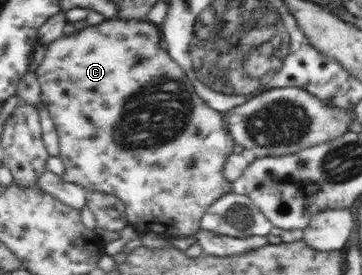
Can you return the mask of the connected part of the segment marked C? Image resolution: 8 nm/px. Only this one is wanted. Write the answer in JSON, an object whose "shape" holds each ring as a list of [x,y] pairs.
{"shape":[[[106,19],[97,26],[87,26],[76,34],[62,36],[51,42],[46,49],[46,56],[36,70],[37,79],[41,88],[40,102],[49,111],[54,126],[59,136],[59,156],[64,164],[64,174],[61,176],[65,182],[79,184],[86,188],[87,192],[101,191],[112,194],[125,203],[127,220],[131,224],[137,224],[141,228],[141,222],[147,230],[166,237],[188,237],[201,229],[200,220],[211,204],[224,194],[232,192],[232,183],[227,182],[223,176],[226,158],[234,150],[235,141],[231,133],[227,132],[224,113],[213,110],[199,98],[195,87],[191,86],[185,71],[171,59],[170,54],[162,48],[160,28],[148,20],[118,20]]]}

